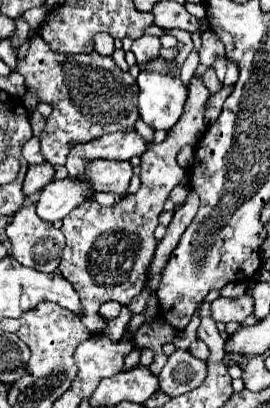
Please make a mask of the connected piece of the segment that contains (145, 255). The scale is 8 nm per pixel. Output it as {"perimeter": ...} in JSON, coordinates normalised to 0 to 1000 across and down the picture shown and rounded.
{"perimeter":[[[715,194],[670,292],[641,306],[604,350],[552,355],[552,365],[522,380],[522,458],[507,473],[456,483],[411,507],[381,507],[352,493],[315,493],[233,537],[226,566],[248,586],[248,600],[226,625],[219,664],[300,728],[315,757],[300,787],[337,806],[337,816],[374,811],[374,782],[359,777],[359,762],[381,743],[433,738],[470,748],[537,703],[537,659],[552,654],[581,605],[567,581],[581,532],[604,517],[604,498],[619,493],[633,463],[656,458],[685,434],[685,414],[656,404],[648,385],[685,355],[752,336],[752,257],[767,243],[774,228],[752,199]]]}

